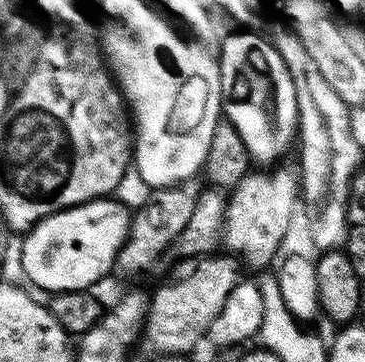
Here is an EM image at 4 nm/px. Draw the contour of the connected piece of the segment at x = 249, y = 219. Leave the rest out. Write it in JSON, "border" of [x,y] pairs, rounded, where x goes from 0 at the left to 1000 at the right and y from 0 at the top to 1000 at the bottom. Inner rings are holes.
{"border":[[[751,464],[751,478],[721,478],[715,467],[685,470],[666,489],[666,500],[649,517],[625,530],[616,566],[616,646],[611,671],[641,707],[671,713],[668,735],[726,740],[753,710],[770,671],[778,666],[808,583],[808,566],[819,561],[822,497],[811,470]]]}

